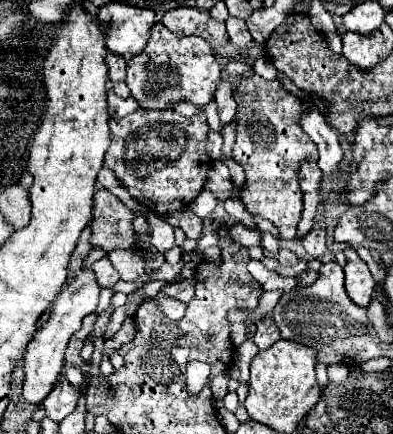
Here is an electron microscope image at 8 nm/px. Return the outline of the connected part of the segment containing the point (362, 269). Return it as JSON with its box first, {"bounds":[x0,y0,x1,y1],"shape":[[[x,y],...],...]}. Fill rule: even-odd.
{"bounds":[343,249,375,307],"shape":[[[345,249],[345,259],[347,265],[343,267],[345,271],[345,291],[349,293],[349,297],[361,305],[367,307],[369,301],[373,299],[373,289],[375,289],[375,281],[369,273],[367,263],[357,255],[355,249]]]}

